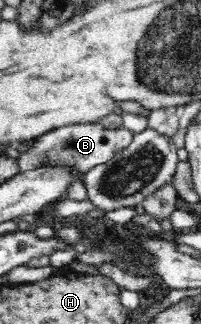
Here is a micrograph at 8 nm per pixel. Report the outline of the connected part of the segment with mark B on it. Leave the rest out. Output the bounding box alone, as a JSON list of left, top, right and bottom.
[18,122,135,173]

